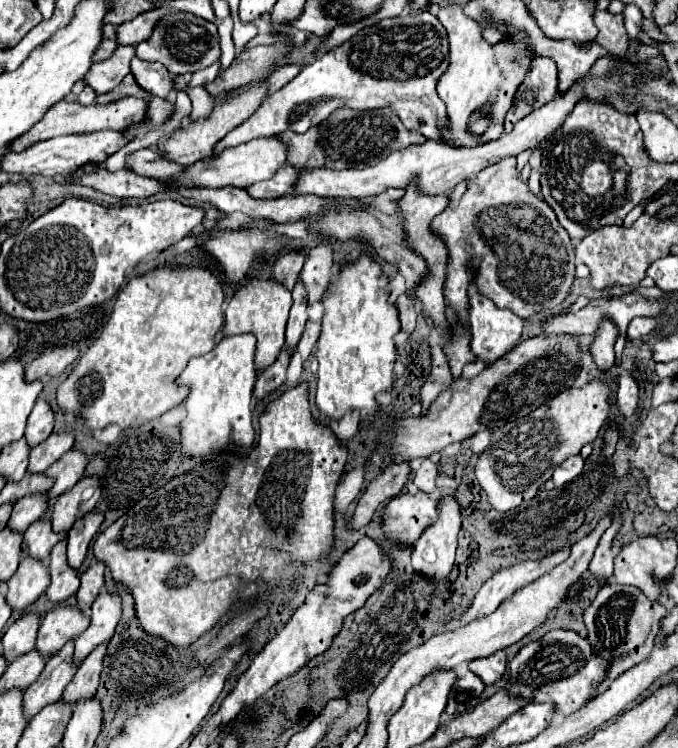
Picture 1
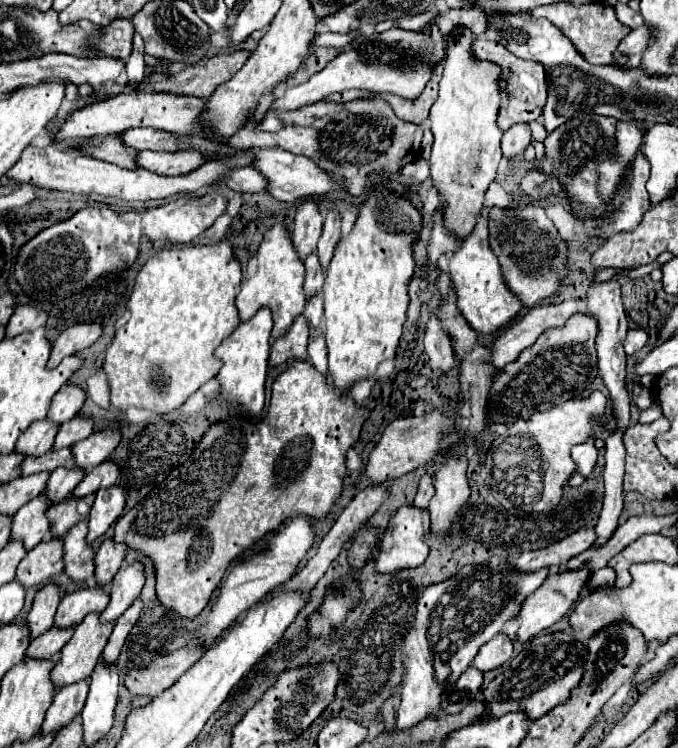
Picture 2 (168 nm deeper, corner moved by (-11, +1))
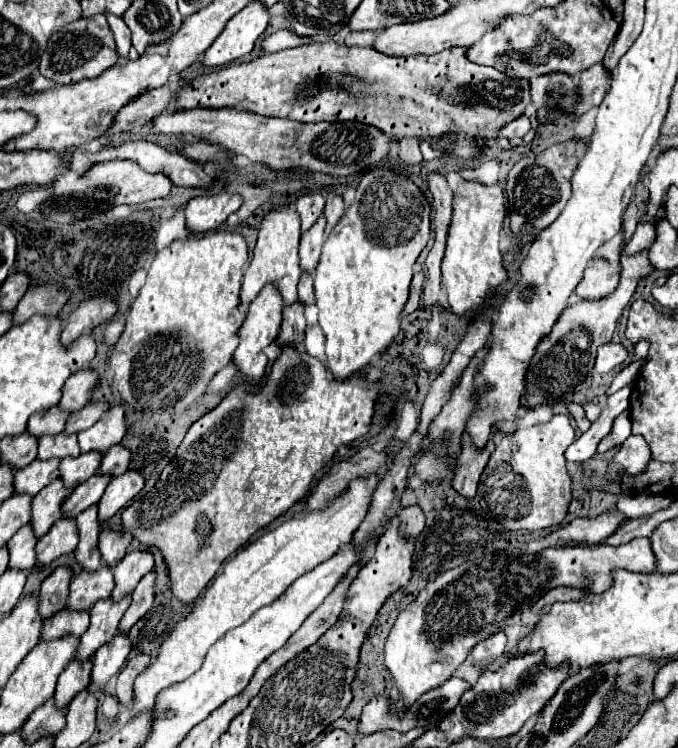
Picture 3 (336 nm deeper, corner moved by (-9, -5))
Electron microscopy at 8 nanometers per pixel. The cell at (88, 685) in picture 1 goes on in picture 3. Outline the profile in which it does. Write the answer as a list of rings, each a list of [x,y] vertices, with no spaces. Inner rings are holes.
[[[149,571],[135,587],[135,591],[131,593],[131,605],[125,611],[121,623],[119,623],[119,631],[127,633],[137,619],[141,619],[153,605],[153,597],[155,597],[155,571]]]

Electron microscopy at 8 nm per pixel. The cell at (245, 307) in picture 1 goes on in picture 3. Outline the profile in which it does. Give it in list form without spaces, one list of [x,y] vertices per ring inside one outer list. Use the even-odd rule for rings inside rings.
[[[289,205],[275,207],[263,215],[261,227],[259,227],[259,239],[253,251],[253,259],[245,271],[243,277],[243,289],[241,289],[241,301],[251,303],[263,285],[273,283],[281,295],[285,305],[291,305],[297,301],[297,281],[301,275],[299,263],[297,263],[297,249],[299,249],[299,237],[301,237],[301,219],[295,209]]]

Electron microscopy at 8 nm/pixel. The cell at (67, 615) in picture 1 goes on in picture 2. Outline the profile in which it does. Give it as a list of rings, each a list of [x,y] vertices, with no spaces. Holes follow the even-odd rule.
[[[97,585],[65,595],[55,615],[55,627],[59,629],[75,627],[85,619],[87,613],[103,613],[107,603],[109,603],[109,591],[99,589]]]

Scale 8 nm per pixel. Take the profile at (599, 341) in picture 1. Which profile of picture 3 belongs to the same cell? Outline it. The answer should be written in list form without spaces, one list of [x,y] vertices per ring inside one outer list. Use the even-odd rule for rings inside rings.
[[[597,255],[585,269],[585,275],[577,285],[577,295],[581,299],[601,299],[605,295],[611,295],[617,283],[619,263],[609,263],[607,259]]]

